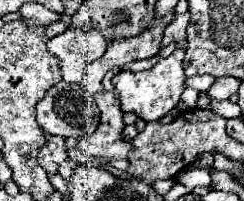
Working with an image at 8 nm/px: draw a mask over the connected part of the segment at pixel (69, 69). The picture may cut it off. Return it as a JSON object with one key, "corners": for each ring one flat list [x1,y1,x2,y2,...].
{"corners":[[77,28,51,38,47,48,61,60,63,80,67,84,79,84,85,68,105,54,107,42,95,28]]}

